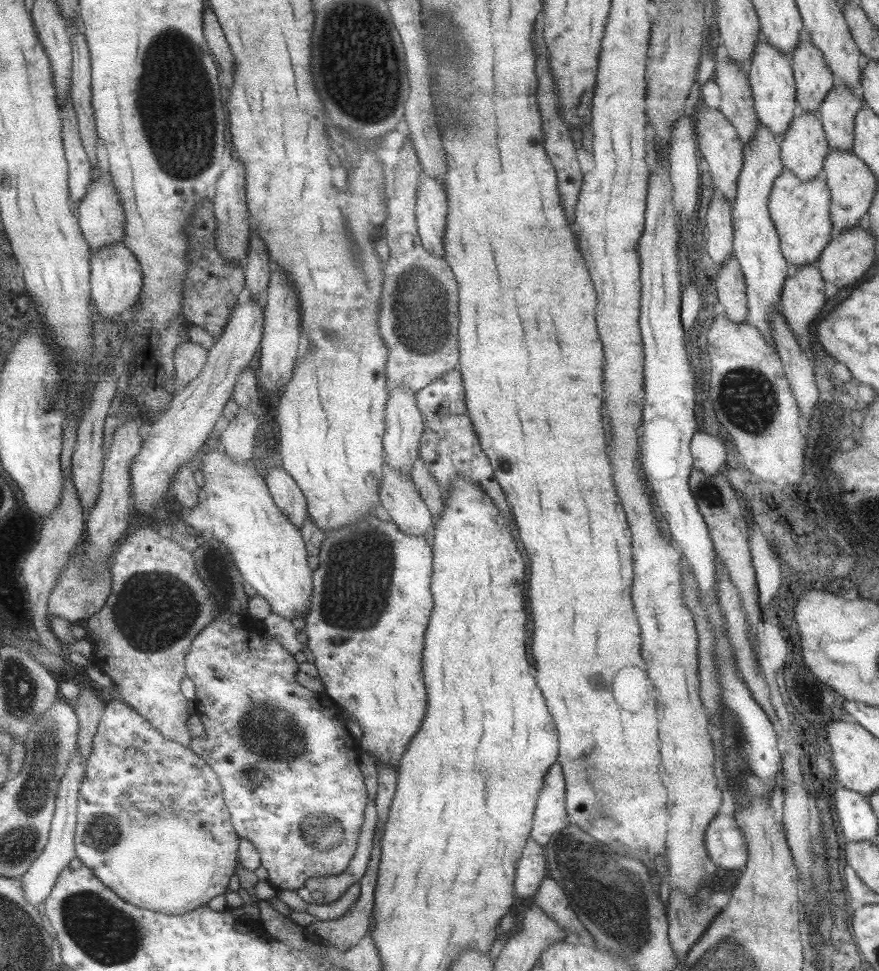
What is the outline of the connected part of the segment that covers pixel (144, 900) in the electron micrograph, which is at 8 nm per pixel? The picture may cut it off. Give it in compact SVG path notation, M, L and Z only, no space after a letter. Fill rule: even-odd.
M110 696L107 702L106 714L101 722L99 734L94 742L94 752L90 759L86 780L80 797L79 827L77 830L77 853L94 872L116 891L126 901L142 908L150 908L171 915L185 915L200 907L204 907L216 896L226 894L230 889L232 876L238 874L241 864L242 838L234 824L233 812L230 810L225 796L225 784L221 775L201 754L181 742L166 738L166 736L150 722L146 715L136 710L119 696Z

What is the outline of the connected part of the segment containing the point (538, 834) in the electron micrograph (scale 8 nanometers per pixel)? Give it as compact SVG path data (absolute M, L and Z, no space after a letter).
M563 764L554 765L548 776L546 786L542 791L541 800L535 817L533 837L547 847L556 833L571 825L568 812L568 785Z

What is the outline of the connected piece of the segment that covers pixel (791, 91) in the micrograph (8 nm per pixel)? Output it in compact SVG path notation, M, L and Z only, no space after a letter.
M762 37L754 48L747 71L759 122L772 134L776 134L778 139L782 139L784 132L790 128L792 119L801 112L796 100L797 90L791 56L784 54L782 50L776 50Z

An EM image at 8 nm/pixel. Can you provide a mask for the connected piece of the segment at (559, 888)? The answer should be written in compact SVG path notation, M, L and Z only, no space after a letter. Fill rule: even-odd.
M552 875L546 877L541 889L535 897L536 904L544 907L548 915L552 915L558 923L566 927L571 933L578 934L582 931L584 924L578 918L576 910L570 904L570 898L566 889Z

